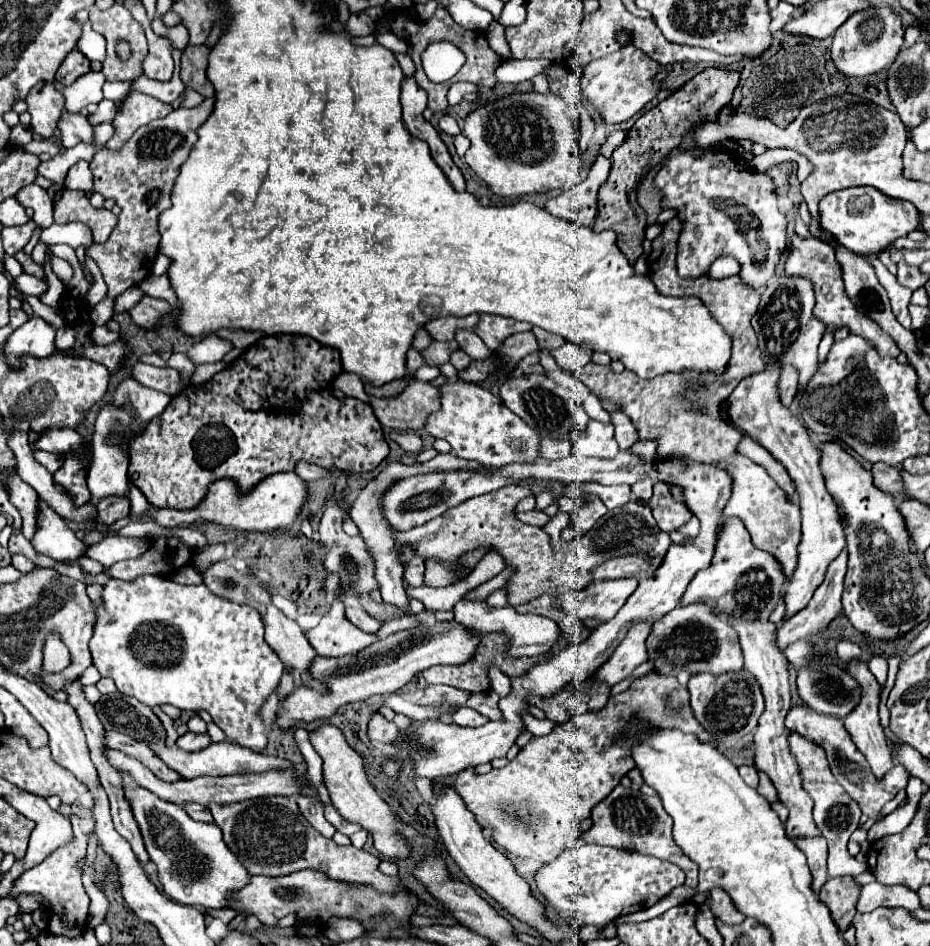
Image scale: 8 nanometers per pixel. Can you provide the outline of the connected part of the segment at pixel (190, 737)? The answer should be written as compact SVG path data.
M186 732L186 734L182 734L182 736L176 740L176 746L178 746L180 750L186 750L186 752L204 750L208 744L210 744L210 738L208 738L208 736L200 736L200 734L194 734L194 732Z

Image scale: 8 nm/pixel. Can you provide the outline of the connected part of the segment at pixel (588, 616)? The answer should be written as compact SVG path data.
M600 580L582 592L570 592L554 598L554 606L580 620L606 622L616 616L638 580Z

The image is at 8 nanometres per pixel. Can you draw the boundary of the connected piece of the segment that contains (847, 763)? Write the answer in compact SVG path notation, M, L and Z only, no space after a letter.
M792 708L786 716L786 728L790 732L800 732L802 736L812 738L814 742L818 742L826 750L826 756L828 756L834 778L846 790L846 794L856 800L862 814L866 814L868 818L874 818L876 822L880 822L882 820L880 810L884 808L884 804L890 802L900 790L906 788L910 774L903 766L894 766L890 772L884 774L884 778L876 778L872 774L866 758L860 754L860 750L852 742L848 730L844 728L844 722L840 718L826 716L826 714L816 714L814 710L808 710L808 708Z

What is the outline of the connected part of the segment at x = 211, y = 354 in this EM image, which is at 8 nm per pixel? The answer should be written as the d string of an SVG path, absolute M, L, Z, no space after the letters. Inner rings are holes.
M212 334L212 336L202 338L200 342L196 342L196 344L186 352L186 356L194 362L194 366L214 364L214 362L220 362L222 356L224 356L230 348L232 348L230 342L220 340L216 334Z

